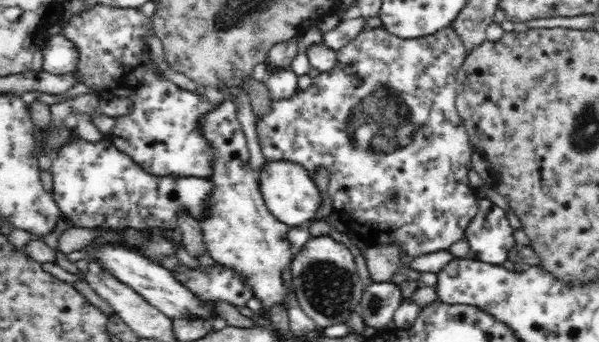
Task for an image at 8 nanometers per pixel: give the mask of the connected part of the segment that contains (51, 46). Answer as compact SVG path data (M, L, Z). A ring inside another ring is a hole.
M64 34L52 36L43 49L42 69L48 73L62 75L75 71L79 62L76 44L64 37Z

